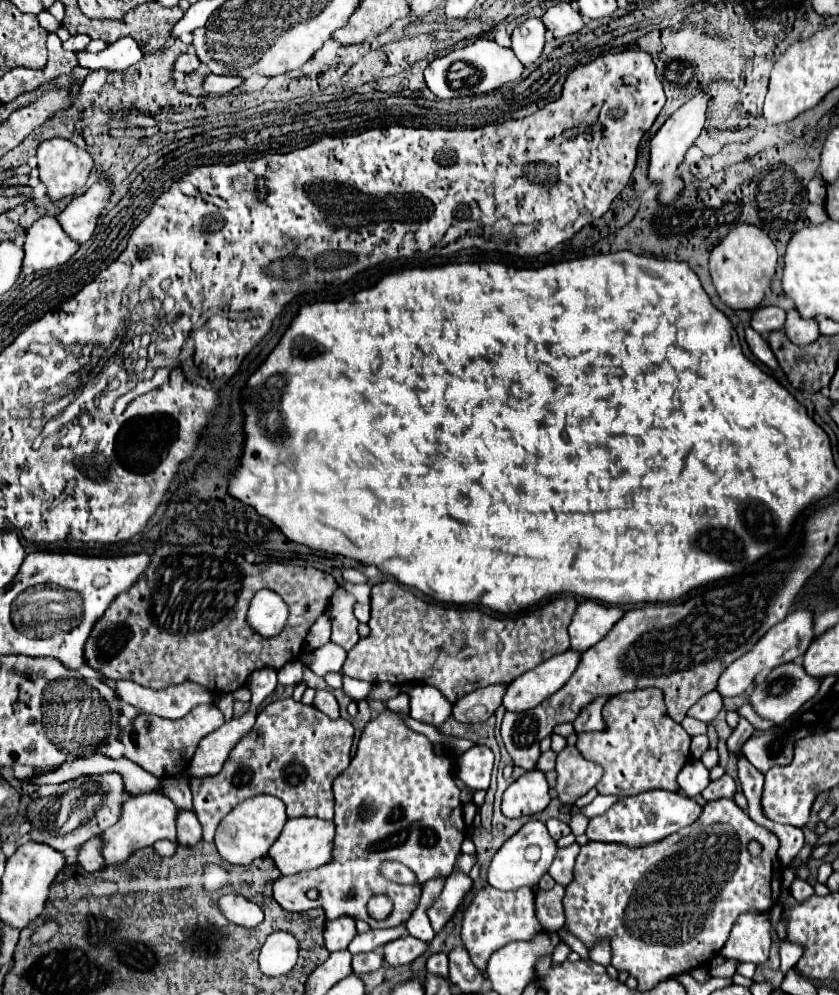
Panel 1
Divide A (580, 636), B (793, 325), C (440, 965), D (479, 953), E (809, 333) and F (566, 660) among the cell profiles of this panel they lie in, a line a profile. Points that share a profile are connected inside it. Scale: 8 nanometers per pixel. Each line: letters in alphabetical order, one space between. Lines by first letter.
A
B E
C
D
F

